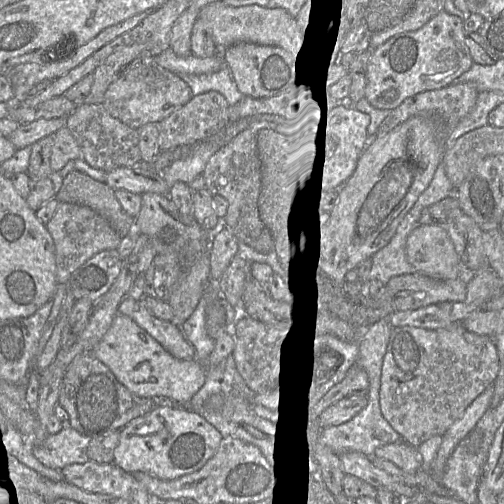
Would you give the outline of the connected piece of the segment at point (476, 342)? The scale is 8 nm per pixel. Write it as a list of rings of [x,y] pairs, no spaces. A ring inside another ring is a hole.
[[[457,326],[437,330],[394,327],[382,365],[379,395],[381,413],[403,442],[418,448],[432,437],[443,436],[472,402],[494,383],[499,369],[499,358],[491,337],[471,333]]]

